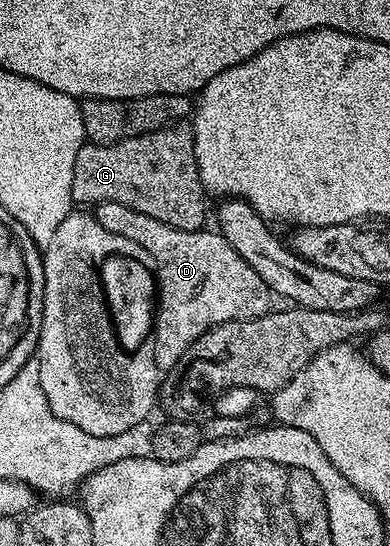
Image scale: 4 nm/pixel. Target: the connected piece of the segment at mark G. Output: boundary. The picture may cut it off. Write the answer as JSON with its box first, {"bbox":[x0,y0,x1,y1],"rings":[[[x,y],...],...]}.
{"bbox":[72,123,208,231],"rings":[[[171,123],[163,129],[138,133],[135,137],[125,137],[123,141],[111,145],[82,145],[80,155],[76,155],[76,167],[72,171],[72,199],[82,207],[96,207],[105,201],[124,203],[124,207],[132,207],[132,211],[144,211],[144,215],[152,215],[152,219],[160,219],[160,223],[176,227],[180,231],[203,228],[207,224],[208,194],[202,188],[202,180],[198,174],[193,128],[186,123]]]}

